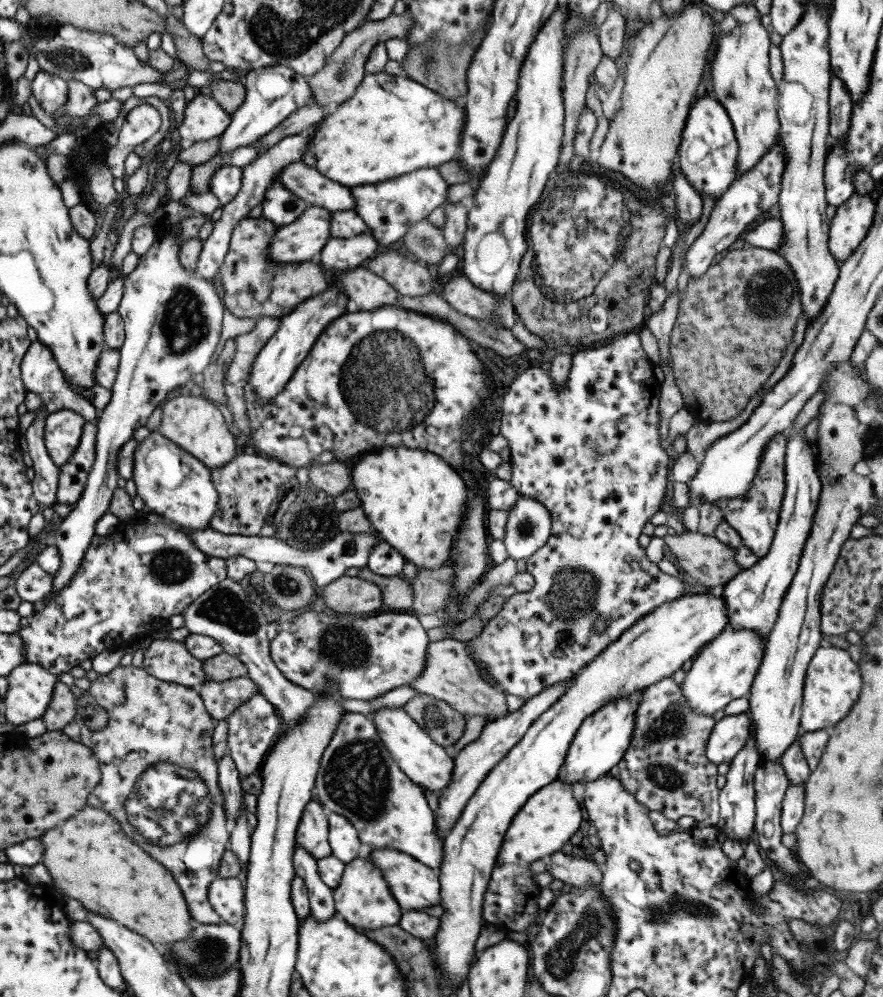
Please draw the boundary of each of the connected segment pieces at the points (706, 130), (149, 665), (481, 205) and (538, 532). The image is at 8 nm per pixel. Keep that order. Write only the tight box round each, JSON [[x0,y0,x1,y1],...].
[[676,95,739,200],[143,640,201,688],[458,4,571,298],[502,496,550,560]]

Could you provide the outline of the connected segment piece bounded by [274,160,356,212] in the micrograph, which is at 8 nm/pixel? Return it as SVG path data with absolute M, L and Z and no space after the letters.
M302 160L282 167L274 180L280 180L284 188L294 192L298 199L306 200L309 205L332 212L356 210L352 188L330 180L316 167L310 167Z

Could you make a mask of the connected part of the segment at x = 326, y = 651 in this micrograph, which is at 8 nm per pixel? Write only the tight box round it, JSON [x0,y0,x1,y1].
[270,608,430,700]

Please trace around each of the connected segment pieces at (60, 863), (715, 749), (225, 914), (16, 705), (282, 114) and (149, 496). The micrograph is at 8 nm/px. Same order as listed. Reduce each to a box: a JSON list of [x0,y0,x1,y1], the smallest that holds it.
[[39,804,195,948],[706,713,750,764],[208,877,244,929],[3,662,59,727],[216,64,314,155],[131,430,218,530]]

